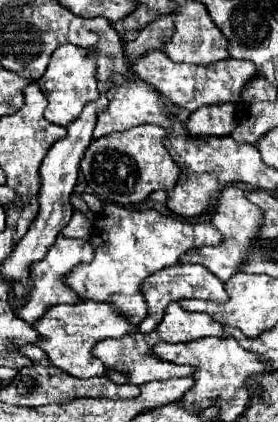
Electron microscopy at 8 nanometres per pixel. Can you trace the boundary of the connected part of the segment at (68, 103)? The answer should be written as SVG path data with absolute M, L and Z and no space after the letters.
M68 43L54 51L46 73L38 79L38 85L48 99L48 107L44 111L44 117L50 123L64 125L64 127L70 125L82 113L86 103L100 97L98 89L96 89L96 83L98 83L98 79L96 79L96 59L98 59L98 55L94 55L94 51L74 47L74 45L68 45Z

